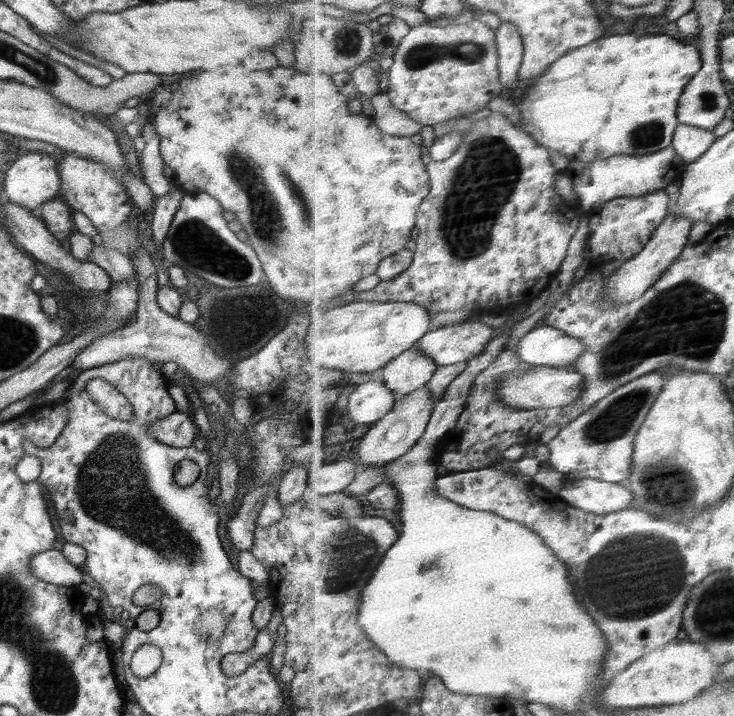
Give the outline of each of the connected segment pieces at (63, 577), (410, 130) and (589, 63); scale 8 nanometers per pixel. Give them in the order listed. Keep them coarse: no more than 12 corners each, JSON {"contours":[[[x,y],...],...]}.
{"contours":[[[54,548],[33,556],[36,578],[77,587],[85,578]],[[388,93],[371,97],[385,133],[416,136],[424,124],[396,108]],[[612,36],[555,62],[521,128],[572,162],[673,146],[702,48]]]}

